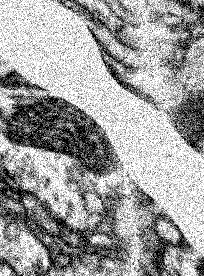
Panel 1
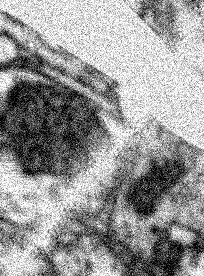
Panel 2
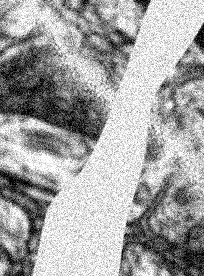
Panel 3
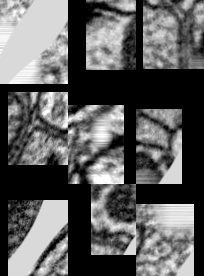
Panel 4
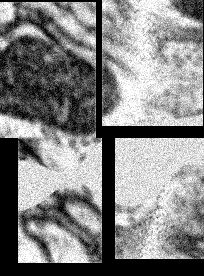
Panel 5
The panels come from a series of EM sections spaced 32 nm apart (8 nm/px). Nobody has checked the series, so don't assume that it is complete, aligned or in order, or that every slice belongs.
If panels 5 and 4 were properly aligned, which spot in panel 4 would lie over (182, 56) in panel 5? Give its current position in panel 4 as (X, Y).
(156, 26)

